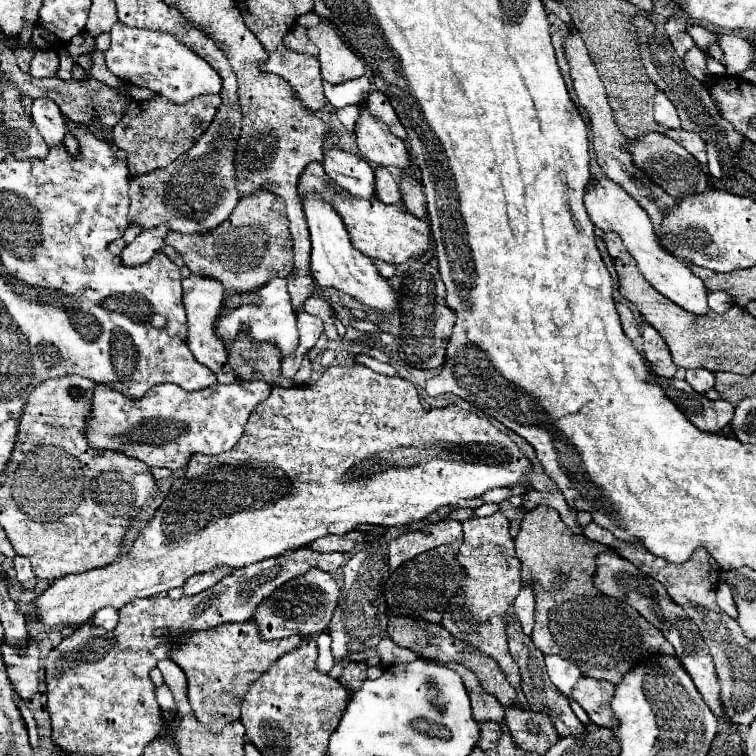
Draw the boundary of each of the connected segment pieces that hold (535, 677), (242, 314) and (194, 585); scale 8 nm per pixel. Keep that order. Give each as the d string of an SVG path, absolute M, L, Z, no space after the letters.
M513 611L507 613L505 621L507 621L509 651L511 651L511 655L515 657L515 661L519 663L519 669L521 669L521 687L523 687L523 693L525 693L525 697L527 697L527 701L529 701L529 709L531 709L531 711L543 711L543 713L547 713L547 715L551 717L551 721L555 723L559 737L563 737L563 735L567 735L567 733L583 733L585 725L575 717L573 709L569 707L567 697L563 697L563 695L559 693L559 689L555 689L555 687L551 685L551 679L547 677L547 671L545 671L543 653L533 645L531 637L523 633L521 623L519 623L519 619L515 617Z
M273 277L269 279L265 285L261 285L259 289L253 291L253 295L257 295L259 303L247 303L247 305L239 305L235 309L225 309L217 321L215 321L215 335L231 345L235 343L237 335L245 333L253 343L273 343L279 353L281 353L281 361L287 357L295 355L297 349L297 315L291 307L291 299L289 299L289 291L287 291L287 279L279 279Z
M227 567L227 569L217 569L217 571L211 571L211 573L203 573L203 575L195 575L195 577L189 577L187 581L185 581L185 585L183 585L183 593L185 595L195 595L195 593L201 593L203 589L207 589L207 587L211 587L211 585L215 585L221 577L225 577L227 573L233 573L233 569L231 567Z

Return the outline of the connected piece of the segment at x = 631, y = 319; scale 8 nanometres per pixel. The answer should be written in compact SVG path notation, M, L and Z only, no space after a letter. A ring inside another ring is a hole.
M617 303L617 313L619 313L619 317L621 317L621 323L623 323L623 331L625 331L625 335L627 335L629 339L637 339L639 329L637 329L637 319L635 319L633 311L631 311L627 305Z

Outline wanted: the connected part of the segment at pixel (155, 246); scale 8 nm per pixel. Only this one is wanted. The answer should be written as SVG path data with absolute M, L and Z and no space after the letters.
M159 225L155 229L141 231L139 237L133 243L129 243L123 249L123 253L119 255L121 261L123 261L123 265L135 267L135 265L147 263L163 247L163 239L165 239L167 233L169 233L167 225Z

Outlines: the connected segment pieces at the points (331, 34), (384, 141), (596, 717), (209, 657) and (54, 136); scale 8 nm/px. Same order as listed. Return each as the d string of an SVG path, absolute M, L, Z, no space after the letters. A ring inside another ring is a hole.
M319 23L317 27L307 29L307 37L313 45L319 47L321 77L327 83L337 85L365 75L363 61L339 39L337 31L331 25Z
M361 107L361 119L355 129L357 145L365 161L383 167L411 167L411 153L407 145L397 139L383 121L373 117L365 107Z
M581 677L571 693L571 697L587 711L591 723L609 729L619 727L619 721L615 721L609 703L613 695L615 695L615 685L611 685L609 681L595 681L591 677Z
M253 621L227 623L211 631L193 633L183 639L183 645L171 653L171 659L187 673L189 681L189 703L201 725L219 733L231 721L239 721L241 699L259 675L263 675L283 653L301 645L301 635L285 639L263 641Z
M35 99L31 107L31 117L43 139L47 139L49 147L63 143L63 137L67 133L65 119L51 99Z

